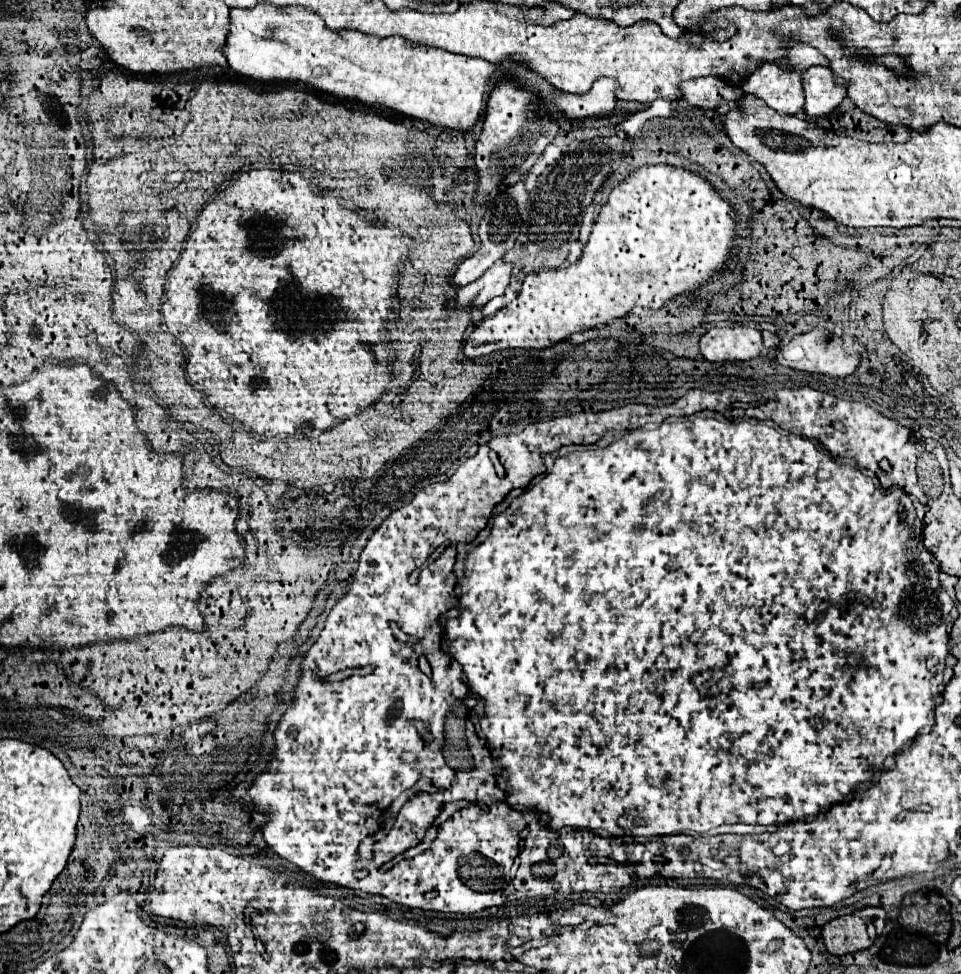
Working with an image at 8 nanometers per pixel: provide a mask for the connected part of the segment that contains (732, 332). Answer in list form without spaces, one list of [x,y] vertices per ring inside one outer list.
[[[749,326],[711,328],[701,336],[699,344],[703,358],[709,362],[751,360],[763,350],[761,332]]]

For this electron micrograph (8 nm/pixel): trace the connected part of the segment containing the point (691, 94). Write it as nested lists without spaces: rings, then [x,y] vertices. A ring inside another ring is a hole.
[[[717,76],[685,80],[679,86],[683,100],[691,106],[713,110],[721,102],[721,78]]]

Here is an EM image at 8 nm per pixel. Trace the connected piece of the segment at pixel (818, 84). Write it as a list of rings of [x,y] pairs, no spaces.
[[[813,66],[805,72],[805,112],[811,118],[829,116],[847,96],[847,86],[835,82],[835,74],[825,66]]]

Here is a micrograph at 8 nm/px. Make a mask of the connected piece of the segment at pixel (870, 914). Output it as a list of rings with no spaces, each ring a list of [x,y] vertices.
[[[865,906],[853,914],[827,922],[821,930],[825,948],[837,956],[869,948],[873,944],[873,934],[867,932],[869,924],[873,924],[875,936],[883,932],[885,910],[881,906]]]

